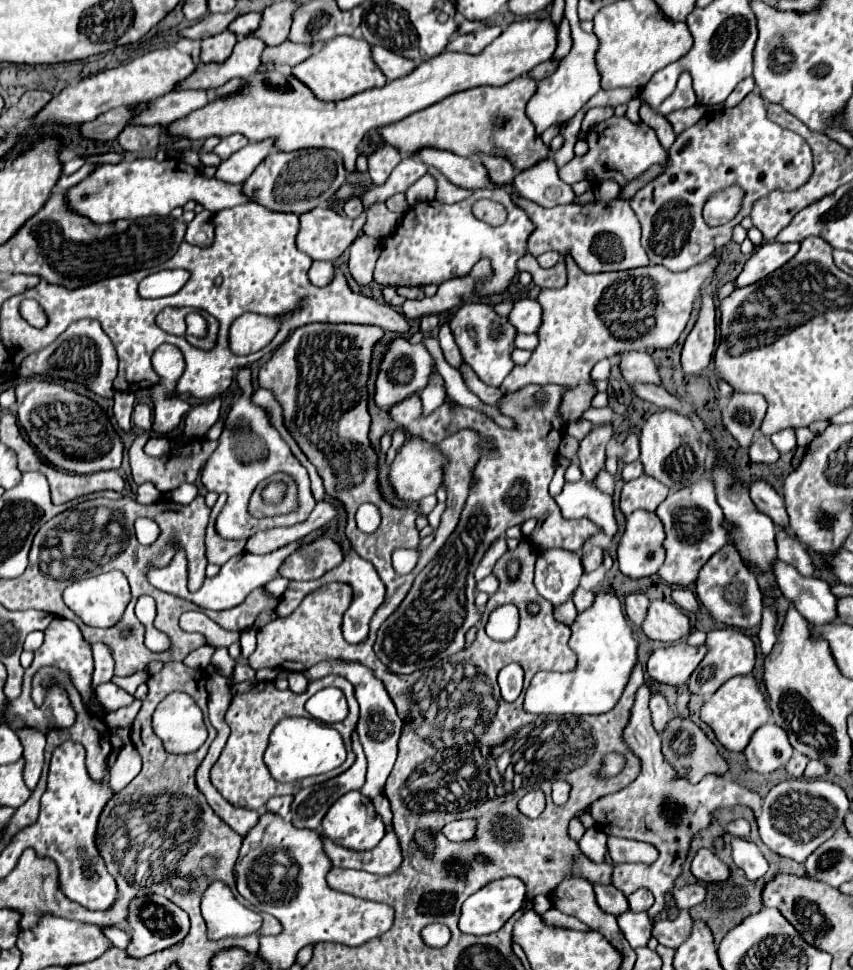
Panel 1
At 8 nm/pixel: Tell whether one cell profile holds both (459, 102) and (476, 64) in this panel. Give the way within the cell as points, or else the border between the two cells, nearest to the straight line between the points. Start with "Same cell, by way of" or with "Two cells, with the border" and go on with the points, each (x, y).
Two cells, with the border (421, 111), (435, 105), (438, 101), (443, 101), (446, 97), (454, 95), (454, 93), (464, 92), (481, 86), (502, 86), (512, 81)

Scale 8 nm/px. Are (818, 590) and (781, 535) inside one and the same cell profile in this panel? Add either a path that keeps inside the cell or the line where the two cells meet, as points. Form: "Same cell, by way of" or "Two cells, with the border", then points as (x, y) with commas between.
Two cells, with the border (777, 558), (785, 561), (785, 564), (793, 565), (793, 568), (796, 568), (797, 572), (800, 572), (804, 577), (813, 576)

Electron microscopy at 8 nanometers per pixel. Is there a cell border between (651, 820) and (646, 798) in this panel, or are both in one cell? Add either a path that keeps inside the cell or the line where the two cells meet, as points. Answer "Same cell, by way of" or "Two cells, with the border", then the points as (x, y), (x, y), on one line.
Same cell, by way of (652, 809)

